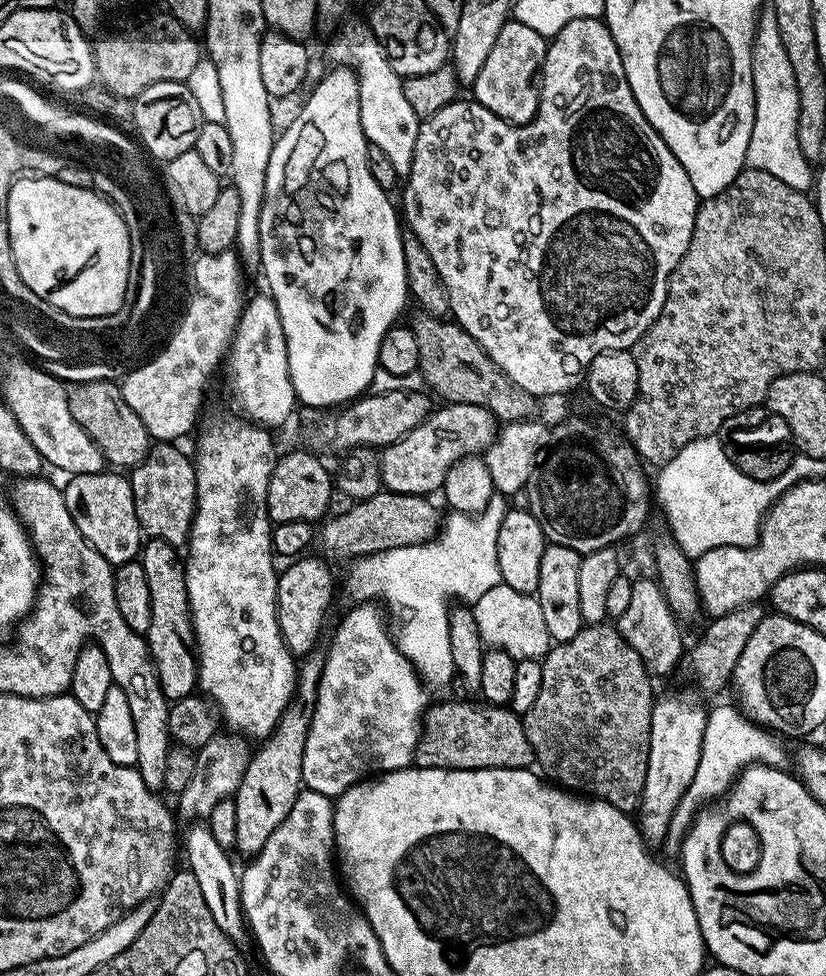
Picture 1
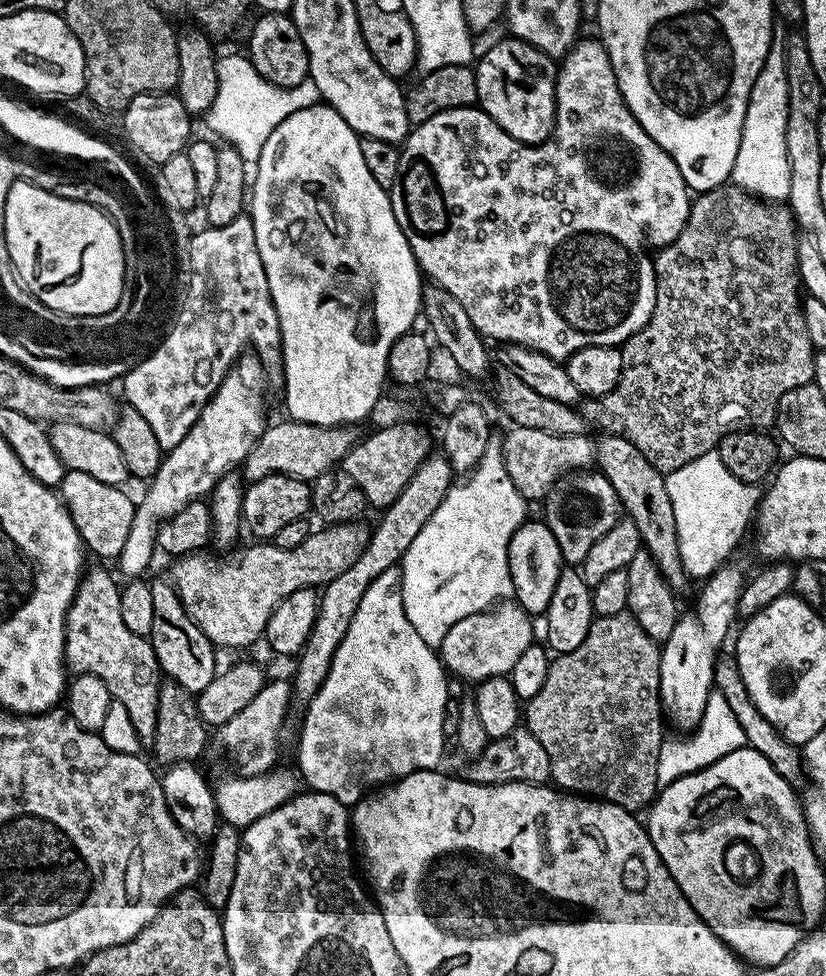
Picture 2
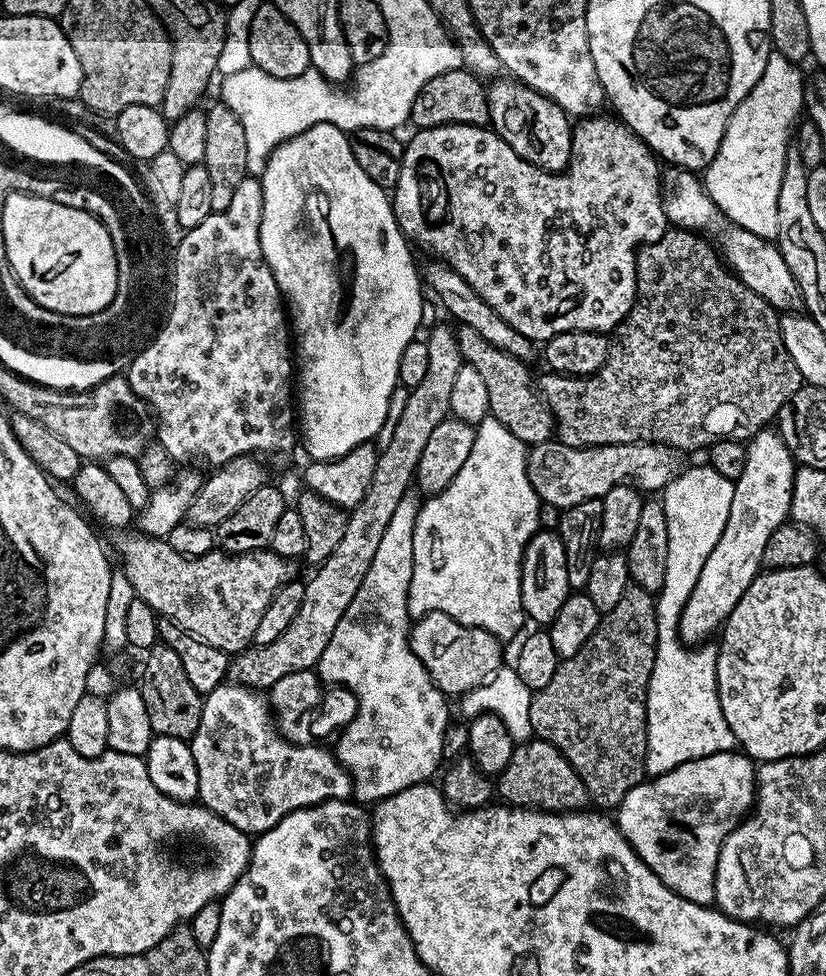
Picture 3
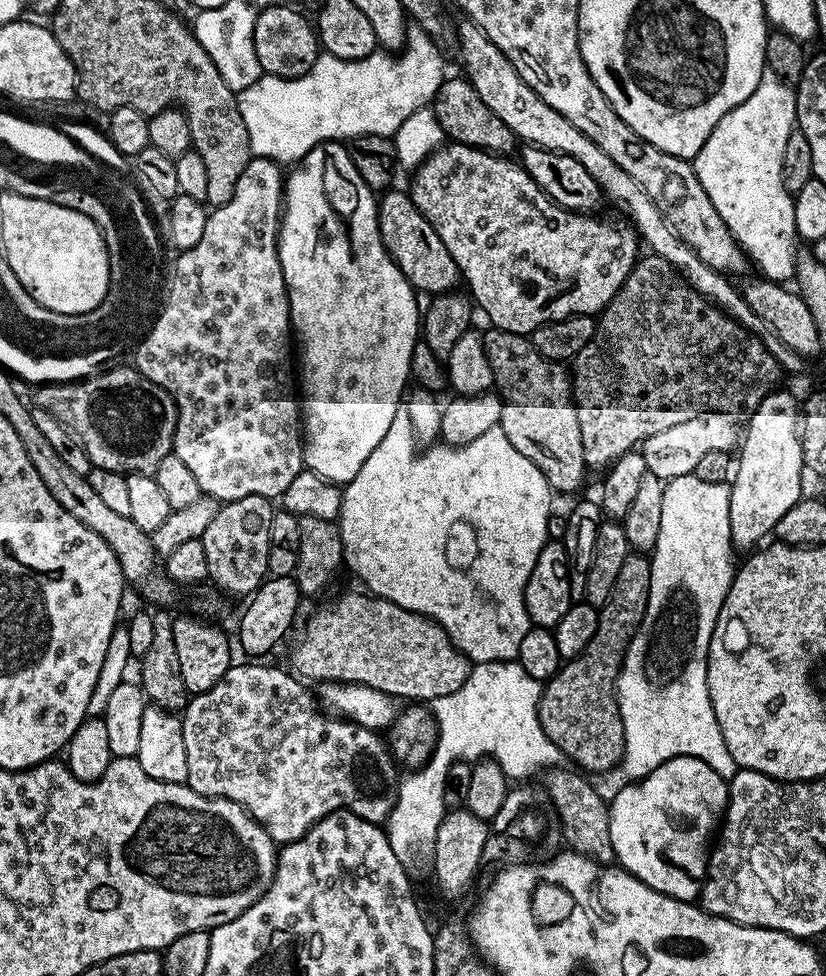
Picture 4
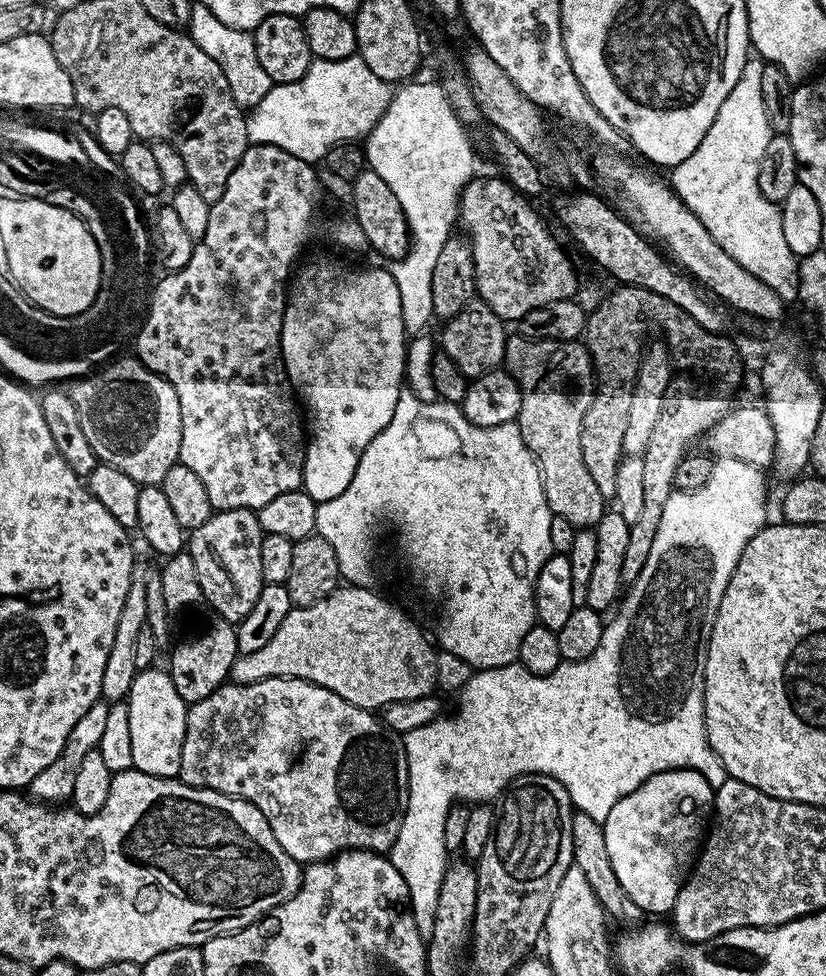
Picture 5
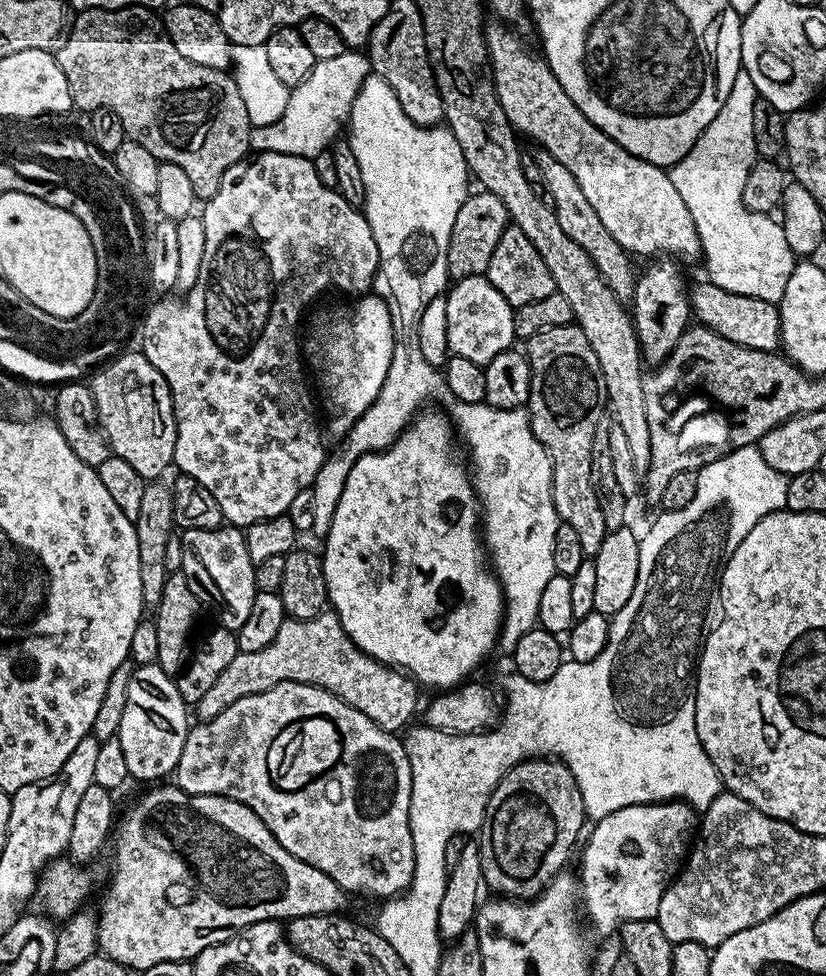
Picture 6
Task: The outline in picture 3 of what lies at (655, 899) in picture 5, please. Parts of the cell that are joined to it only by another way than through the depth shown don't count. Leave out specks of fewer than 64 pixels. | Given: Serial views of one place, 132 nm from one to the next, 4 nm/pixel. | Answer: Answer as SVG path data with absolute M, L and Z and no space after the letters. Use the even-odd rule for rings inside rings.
M740 750L715 752L709 756L691 760L674 770L670 770L666 774L653 776L645 779L644 783L634 786L634 790L630 790L630 794L626 794L626 798L622 798L619 808L615 809L614 819L616 825L620 827L620 833L627 838L632 849L636 851L636 856L642 858L642 862L646 862L646 866L650 866L650 870L654 870L654 874L658 874L658 878L665 886L670 890L674 890L679 896L686 898L690 902L705 906L711 905L716 898L716 867L718 866L718 854L722 850L724 840L745 820L755 805L756 770L757 765L754 763L752 757Z

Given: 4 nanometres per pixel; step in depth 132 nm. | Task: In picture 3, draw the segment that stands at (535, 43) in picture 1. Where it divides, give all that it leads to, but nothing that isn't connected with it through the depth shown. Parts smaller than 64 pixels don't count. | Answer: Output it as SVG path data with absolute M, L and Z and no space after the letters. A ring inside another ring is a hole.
M496 78L487 85L490 118L488 124L526 162L544 172L562 172L572 157L572 129L570 117L555 100L528 88L515 78Z

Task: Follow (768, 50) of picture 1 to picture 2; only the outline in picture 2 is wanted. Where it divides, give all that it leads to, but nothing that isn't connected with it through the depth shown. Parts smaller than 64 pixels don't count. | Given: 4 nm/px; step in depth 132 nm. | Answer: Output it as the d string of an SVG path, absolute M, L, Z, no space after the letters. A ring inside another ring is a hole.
M773 39L770 50L766 54L766 62L762 70L758 70L758 78L754 78L754 86L750 90L746 118L742 126L742 142L738 146L738 158L734 158L734 170L730 177L731 183L737 188L743 188L745 192L757 198L786 198L790 194L790 158L786 154L788 83L786 82L784 45L783 39Z

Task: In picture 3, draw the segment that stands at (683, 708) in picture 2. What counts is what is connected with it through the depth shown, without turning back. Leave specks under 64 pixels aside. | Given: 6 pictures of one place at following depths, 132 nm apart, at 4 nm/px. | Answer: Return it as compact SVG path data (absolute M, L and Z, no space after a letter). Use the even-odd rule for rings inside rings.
M761 430L749 440L746 470L734 482L734 502L730 502L726 530L722 530L722 538L710 550L706 562L702 562L702 574L698 574L698 582L682 610L680 639L689 646L699 645L711 637L708 635L712 631L723 629L730 610L738 606L738 598L750 590L750 582L762 571L762 554L770 534L789 519L792 510L792 483L798 465L791 450L776 430Z

